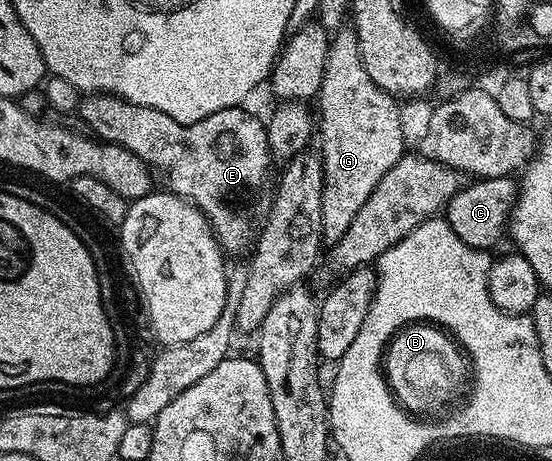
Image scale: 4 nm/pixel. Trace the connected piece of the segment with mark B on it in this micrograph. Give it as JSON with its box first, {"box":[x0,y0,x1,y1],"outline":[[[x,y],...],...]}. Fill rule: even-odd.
{"box":[374,318,480,426],"outline":[[[406,318],[406,322],[398,322],[398,326],[386,334],[386,342],[382,342],[382,350],[378,350],[378,362],[374,362],[374,374],[378,374],[378,382],[382,382],[386,398],[390,398],[390,406],[394,406],[406,422],[414,422],[414,426],[446,426],[446,422],[462,418],[473,403],[474,393],[480,389],[476,369],[476,354],[467,346],[463,334],[446,328],[442,318]]]}

